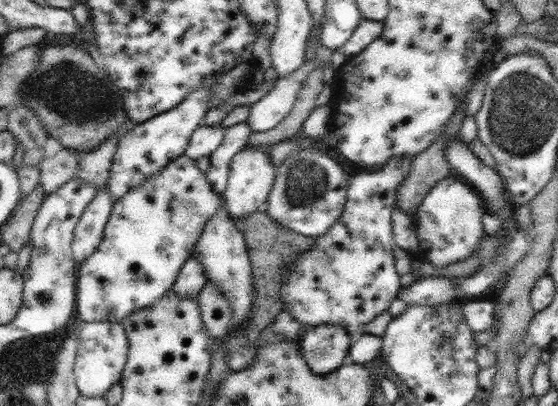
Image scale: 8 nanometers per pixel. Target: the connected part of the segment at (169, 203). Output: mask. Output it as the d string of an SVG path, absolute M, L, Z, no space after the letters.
M185 154L177 156L161 172L145 178L139 186L117 198L103 228L101 244L77 266L75 322L121 322L131 312L155 304L175 284L181 266L193 254L203 226L223 206L223 202L223 196L213 192L207 176L199 172L195 162Z

